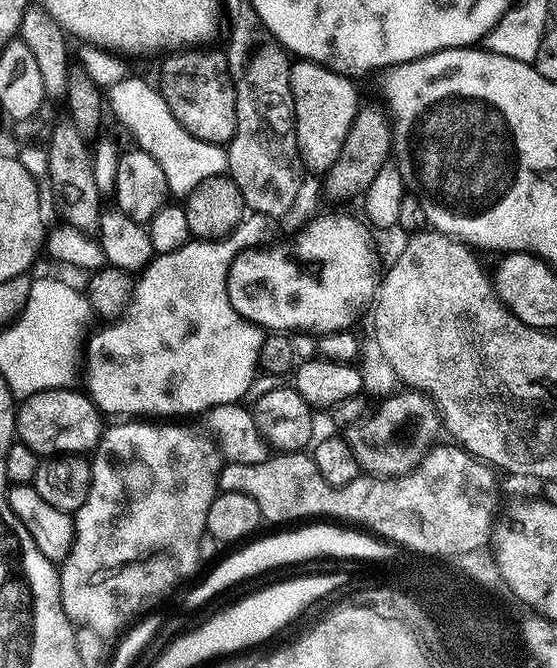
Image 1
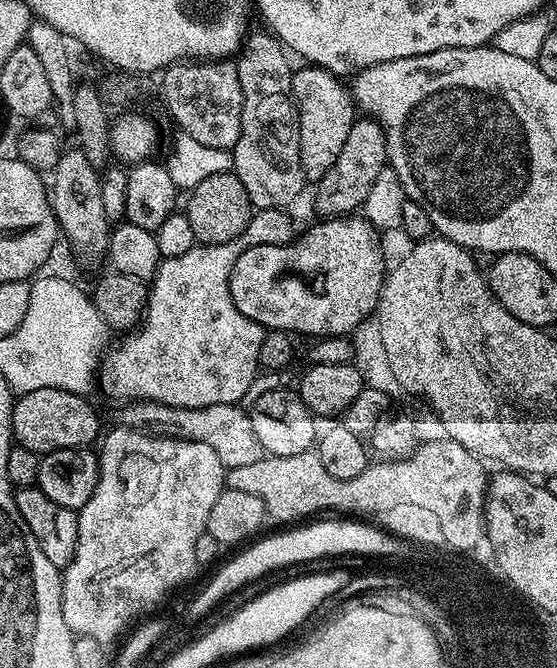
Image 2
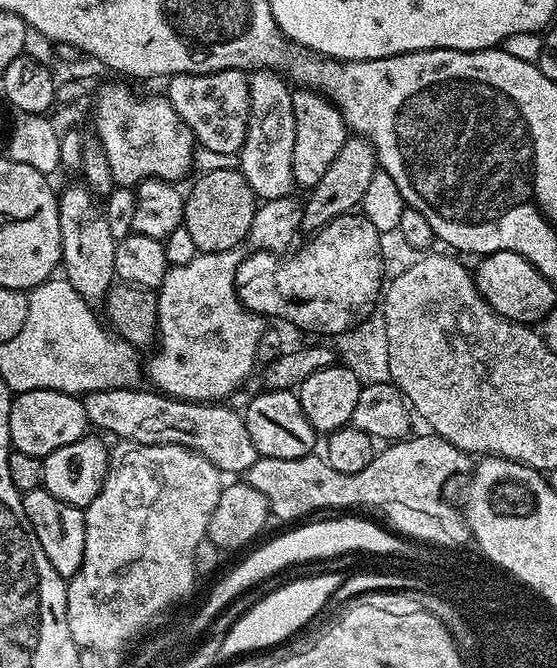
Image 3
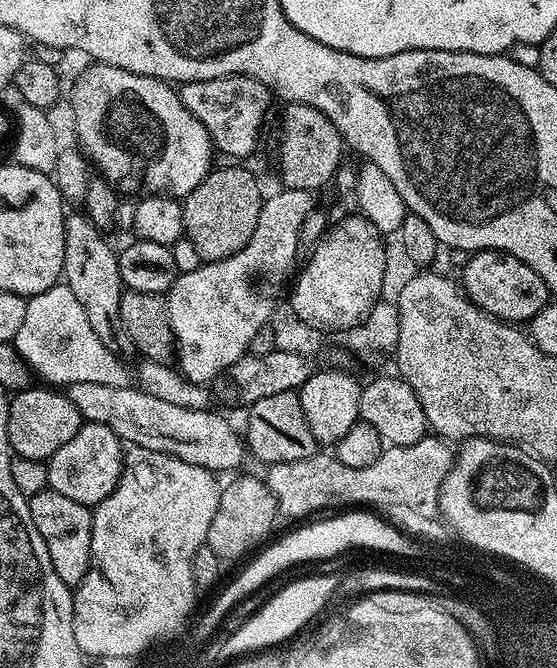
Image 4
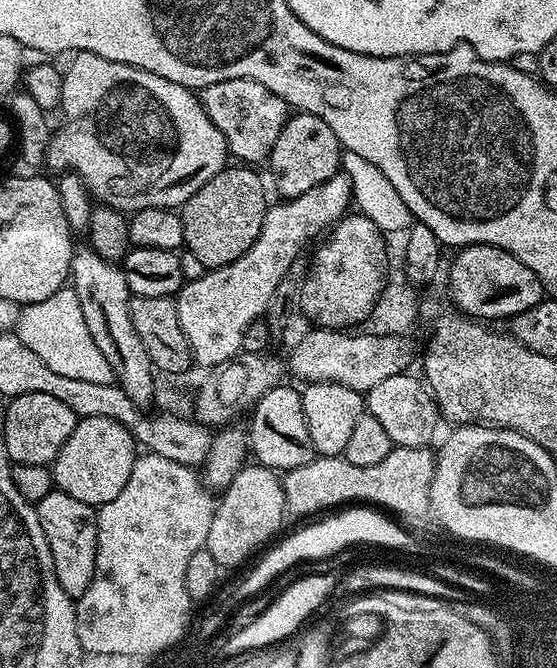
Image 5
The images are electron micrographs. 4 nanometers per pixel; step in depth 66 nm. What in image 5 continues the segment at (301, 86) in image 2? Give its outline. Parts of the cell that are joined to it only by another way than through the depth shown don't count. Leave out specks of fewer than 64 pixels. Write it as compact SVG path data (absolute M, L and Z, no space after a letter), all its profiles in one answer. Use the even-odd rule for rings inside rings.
M297 111L289 115L282 126L282 134L278 134L278 142L274 142L272 152L266 161L272 167L272 180L276 183L277 197L293 200L298 194L306 194L306 190L314 190L326 178L337 175L342 168L342 149L338 138L334 138L334 130L309 112Z

